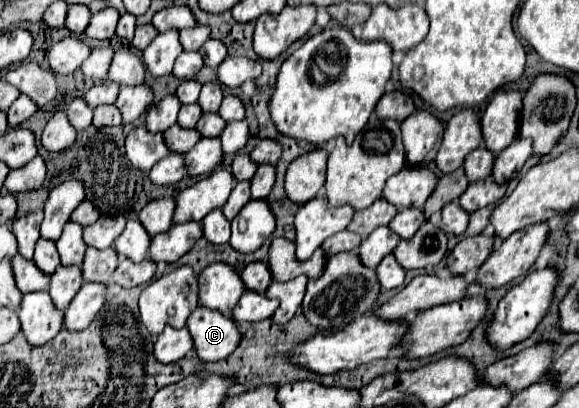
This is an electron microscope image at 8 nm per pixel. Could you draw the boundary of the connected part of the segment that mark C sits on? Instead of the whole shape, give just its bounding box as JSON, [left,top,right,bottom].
[188,307,238,361]

